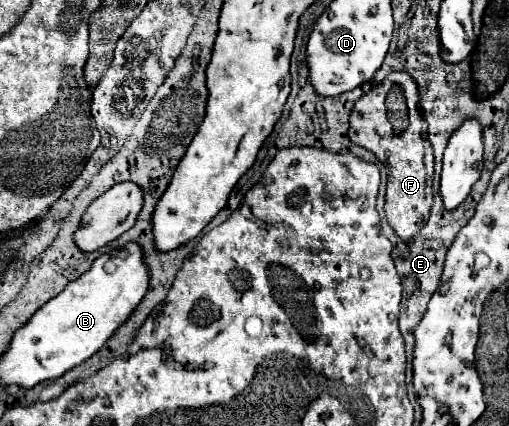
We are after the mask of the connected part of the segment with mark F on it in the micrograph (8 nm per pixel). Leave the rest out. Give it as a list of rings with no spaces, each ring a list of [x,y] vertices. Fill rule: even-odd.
[[[394,72],[364,94],[350,114],[350,142],[370,150],[384,164],[388,174],[386,186],[386,220],[402,242],[410,242],[430,218],[434,202],[432,180],[434,180],[434,156],[426,134],[426,122],[418,108],[416,82],[406,72]]]

